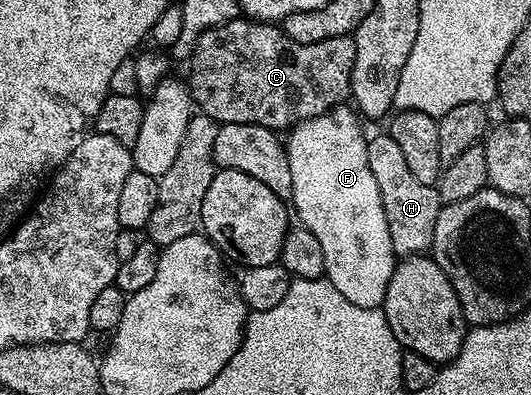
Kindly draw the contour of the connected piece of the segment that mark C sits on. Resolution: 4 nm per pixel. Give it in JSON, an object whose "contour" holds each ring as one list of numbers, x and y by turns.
{"contour":[[237,17,202,32,196,38,196,46,190,52,192,68,188,71,186,82,199,114,209,115,217,125,249,123,280,133,284,131,283,127,291,129,304,119,327,114,351,96,355,48,356,40,352,35,302,45,271,22]]}

